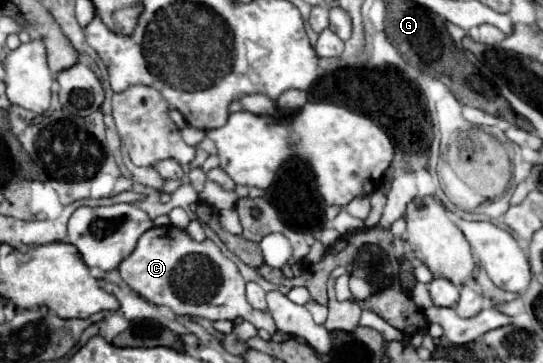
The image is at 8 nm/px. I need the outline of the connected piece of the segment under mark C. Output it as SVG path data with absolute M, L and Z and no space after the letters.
M166 225L152 227L140 239L136 249L118 265L122 281L140 297L154 305L164 305L174 315L206 317L210 321L236 317L250 321L256 329L266 329L274 335L276 325L268 311L258 311L246 301L246 281L238 267L222 255L212 239L194 241L184 229Z

